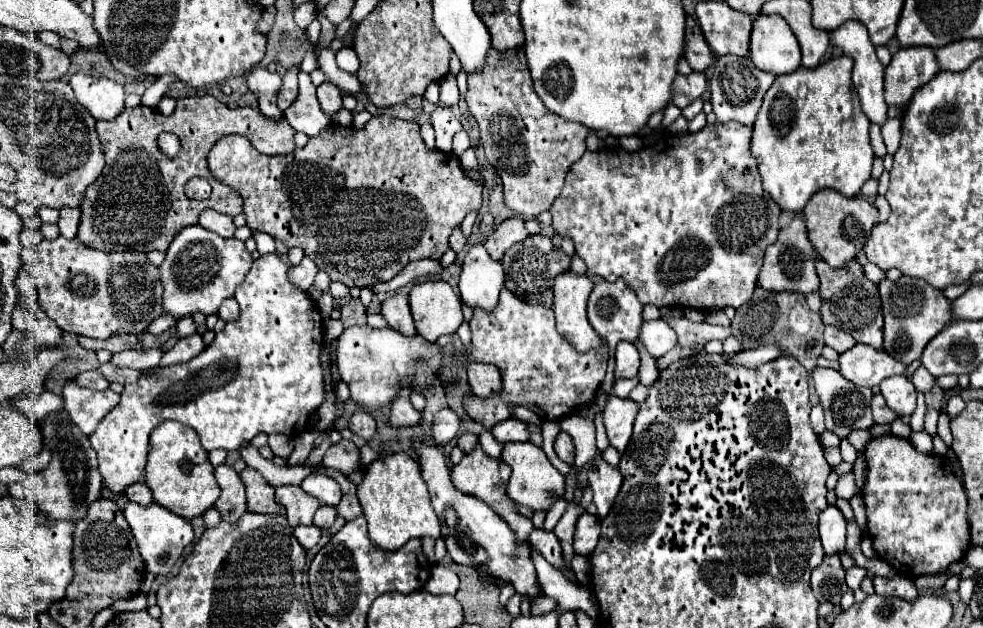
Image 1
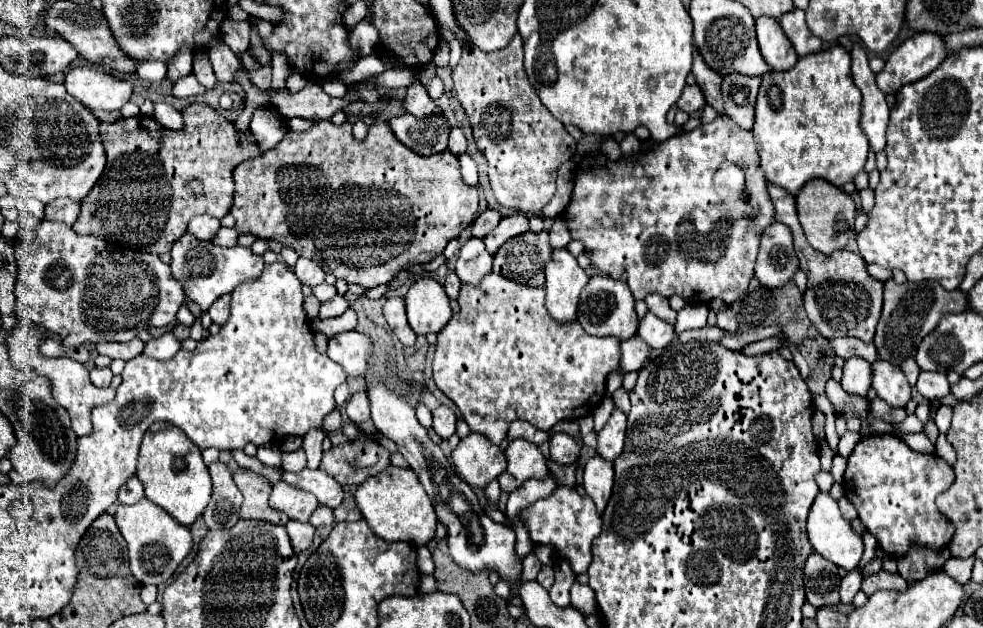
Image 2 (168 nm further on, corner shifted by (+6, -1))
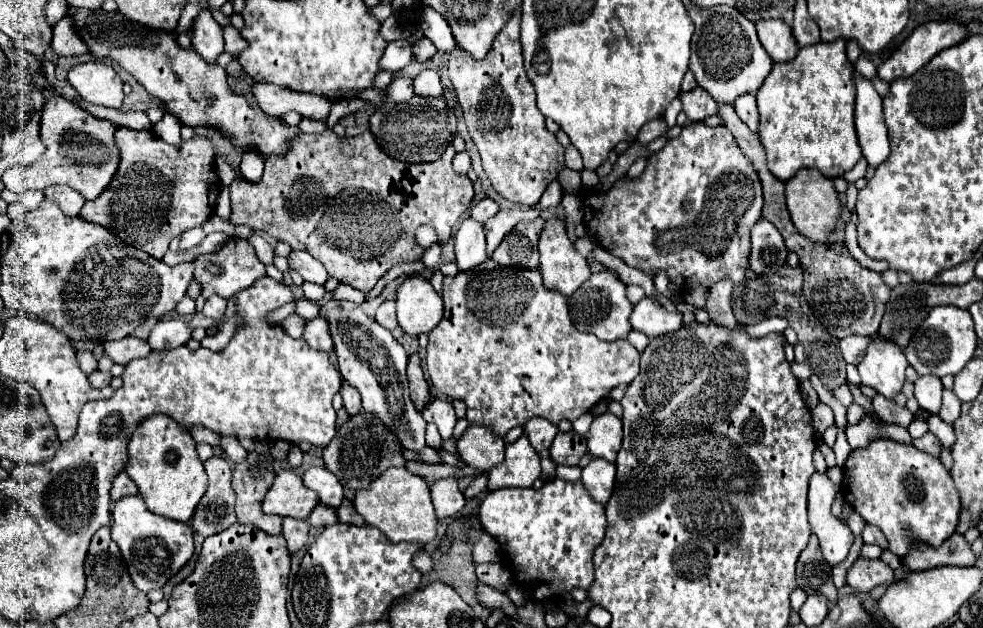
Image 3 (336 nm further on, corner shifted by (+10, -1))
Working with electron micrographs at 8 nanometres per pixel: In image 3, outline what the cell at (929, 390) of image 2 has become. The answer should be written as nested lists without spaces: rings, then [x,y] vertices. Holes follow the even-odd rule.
[[[924,375],[914,383],[914,397],[922,409],[926,409],[928,413],[938,413],[942,403],[942,389],[944,387],[940,377]]]

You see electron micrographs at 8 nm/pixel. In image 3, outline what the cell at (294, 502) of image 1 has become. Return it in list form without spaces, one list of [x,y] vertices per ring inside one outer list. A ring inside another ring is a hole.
[[[280,471],[264,497],[262,509],[270,515],[306,519],[316,505],[318,495],[302,485],[300,475],[292,471]]]

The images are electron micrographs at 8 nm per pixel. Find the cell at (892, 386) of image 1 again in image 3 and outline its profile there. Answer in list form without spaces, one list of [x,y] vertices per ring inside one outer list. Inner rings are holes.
[[[874,339],[868,347],[866,357],[858,365],[858,371],[864,385],[872,387],[886,399],[894,399],[902,391],[906,367],[908,361],[894,343]]]

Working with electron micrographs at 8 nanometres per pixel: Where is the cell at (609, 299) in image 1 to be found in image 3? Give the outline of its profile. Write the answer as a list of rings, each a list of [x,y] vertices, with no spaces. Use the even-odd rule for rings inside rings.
[[[608,269],[592,273],[588,281],[584,281],[582,287],[574,295],[568,297],[568,309],[570,319],[578,331],[594,333],[602,341],[614,341],[614,339],[626,339],[632,331],[630,327],[630,313],[632,303],[626,299],[626,285],[620,281],[620,277]]]

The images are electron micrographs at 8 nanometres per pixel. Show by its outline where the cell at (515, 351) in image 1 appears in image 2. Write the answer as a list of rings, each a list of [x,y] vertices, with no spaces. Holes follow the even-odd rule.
[[[490,273],[478,285],[462,285],[458,305],[460,311],[438,333],[432,361],[434,381],[458,405],[470,429],[490,437],[494,445],[502,443],[514,419],[530,421],[538,429],[550,429],[558,421],[592,415],[606,393],[606,377],[620,371],[620,341],[616,337],[592,337],[578,321],[554,321],[544,307],[544,287],[522,285]]]

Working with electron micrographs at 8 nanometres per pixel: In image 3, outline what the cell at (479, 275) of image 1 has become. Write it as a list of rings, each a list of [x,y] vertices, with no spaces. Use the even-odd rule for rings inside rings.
[[[466,219],[456,233],[456,265],[458,269],[470,271],[482,265],[488,259],[486,255],[486,237],[482,225],[474,219]]]

